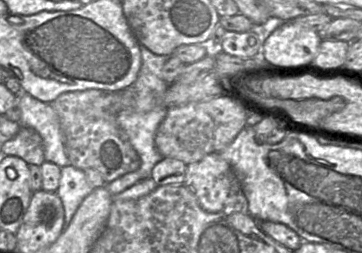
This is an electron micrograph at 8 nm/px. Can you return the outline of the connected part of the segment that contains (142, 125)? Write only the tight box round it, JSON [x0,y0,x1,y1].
[105,109,168,195]

